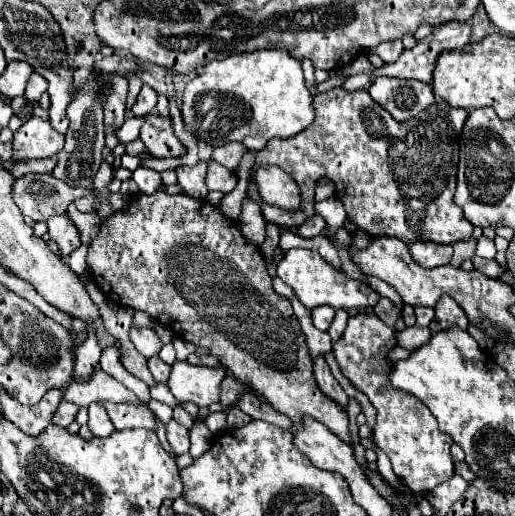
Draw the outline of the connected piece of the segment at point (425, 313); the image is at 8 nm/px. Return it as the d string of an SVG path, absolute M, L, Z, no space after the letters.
M414 307L414 311L416 311L418 325L422 325L422 327L428 327L430 321L434 319L434 309L430 309L430 307Z

